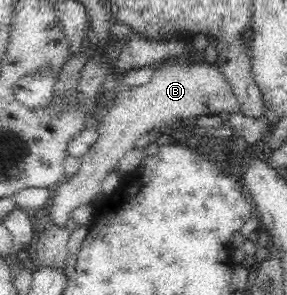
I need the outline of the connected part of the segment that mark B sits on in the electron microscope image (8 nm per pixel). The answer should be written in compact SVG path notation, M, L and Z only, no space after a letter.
M176 59L164 60L157 69L154 70L151 80L141 86L130 87L124 83L120 83L116 92L117 96L112 101L102 117L102 122L97 128L98 137L94 145L80 158L80 166L74 176L66 178L62 183L55 187L55 193L52 197L52 205L48 211L48 219L53 227L62 227L66 229L68 221L72 217L75 209L82 204L91 204L91 199L97 193L102 194L101 185L106 176L116 167L118 160L127 152L135 148L137 139L152 131L168 129L176 124L180 125L180 121L190 120L198 116L222 116L227 118L228 115L239 113L239 103L231 85L228 81L224 81L219 69L210 64L186 65L176 63Z

